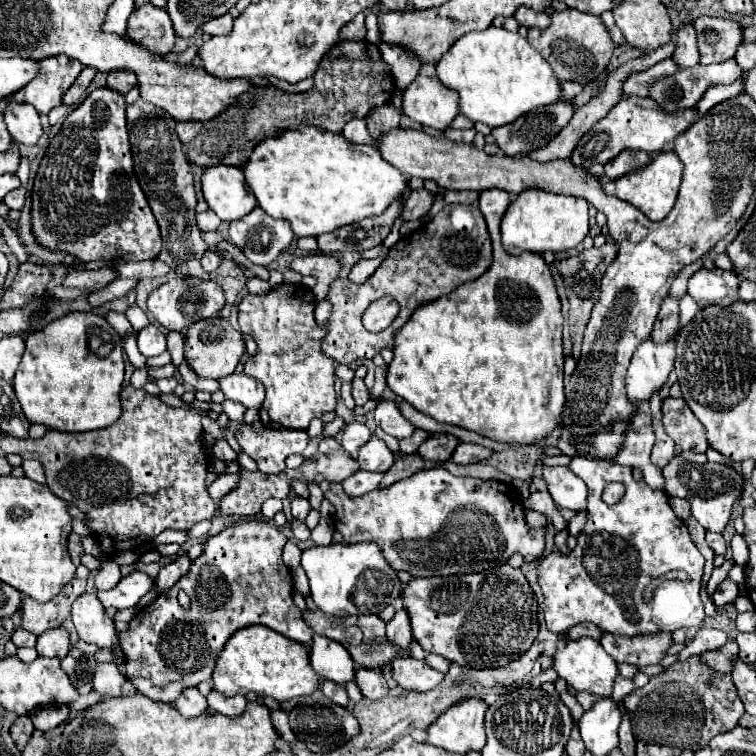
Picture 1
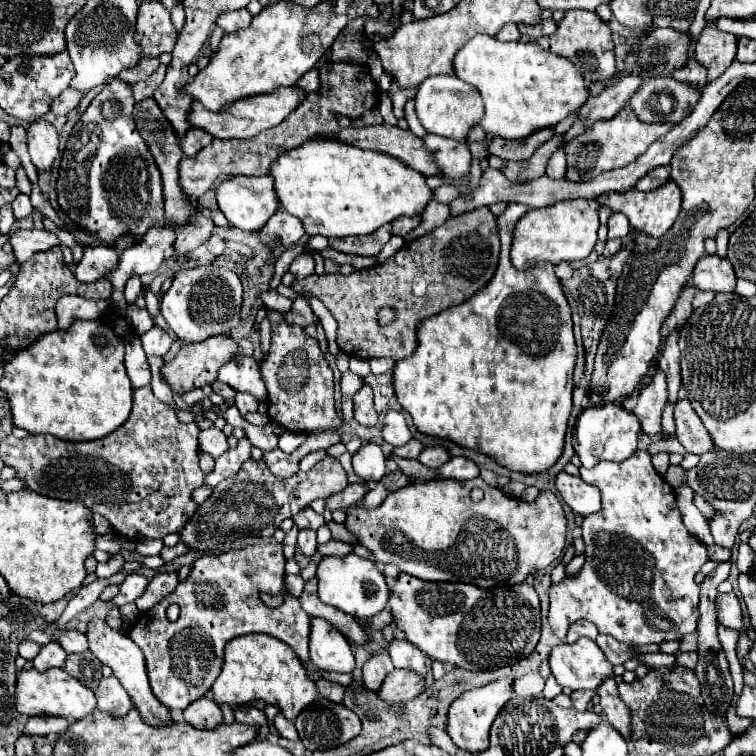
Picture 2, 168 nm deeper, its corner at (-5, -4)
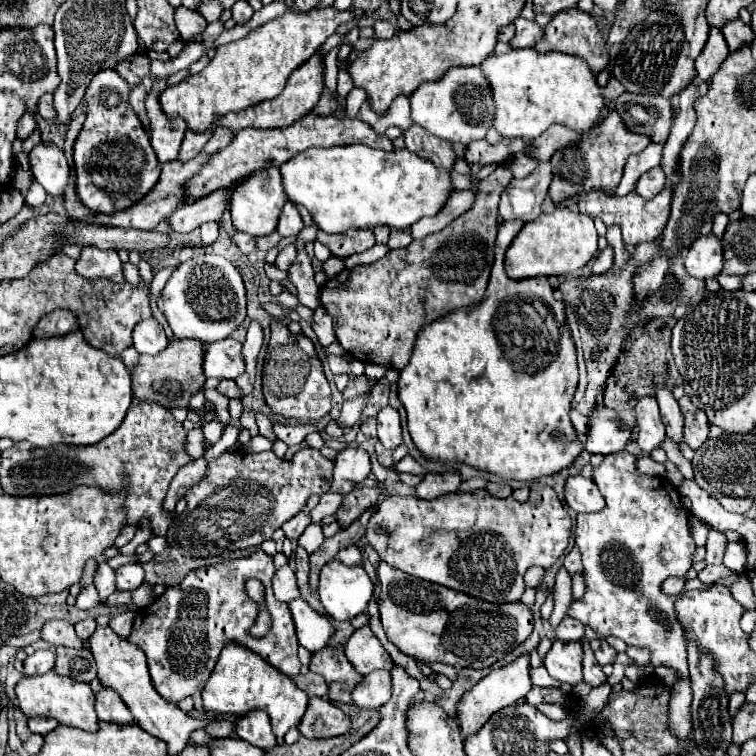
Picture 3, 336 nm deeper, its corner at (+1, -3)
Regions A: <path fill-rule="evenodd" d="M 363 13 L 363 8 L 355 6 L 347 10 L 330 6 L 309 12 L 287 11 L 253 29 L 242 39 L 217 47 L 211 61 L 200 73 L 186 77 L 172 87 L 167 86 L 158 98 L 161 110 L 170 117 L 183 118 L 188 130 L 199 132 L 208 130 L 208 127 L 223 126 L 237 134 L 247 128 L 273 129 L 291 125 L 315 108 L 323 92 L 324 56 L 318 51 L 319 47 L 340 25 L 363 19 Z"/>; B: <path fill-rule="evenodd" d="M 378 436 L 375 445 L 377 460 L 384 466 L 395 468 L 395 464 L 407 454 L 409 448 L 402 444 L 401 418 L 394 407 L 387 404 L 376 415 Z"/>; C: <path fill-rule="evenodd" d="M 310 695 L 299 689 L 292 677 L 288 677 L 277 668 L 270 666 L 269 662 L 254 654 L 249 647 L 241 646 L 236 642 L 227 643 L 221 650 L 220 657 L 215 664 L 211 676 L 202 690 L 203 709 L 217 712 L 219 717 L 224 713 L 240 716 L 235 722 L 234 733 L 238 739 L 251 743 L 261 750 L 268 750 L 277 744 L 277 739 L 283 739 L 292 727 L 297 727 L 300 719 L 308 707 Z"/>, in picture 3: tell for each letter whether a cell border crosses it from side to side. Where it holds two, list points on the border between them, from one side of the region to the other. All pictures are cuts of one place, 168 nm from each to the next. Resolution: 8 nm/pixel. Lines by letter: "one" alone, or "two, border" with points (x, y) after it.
A: two, border (318, 51), (287, 78), (280, 93), (244, 109), (220, 115), (213, 122), (213, 126)
B: two, border (377, 441), (387, 449), (401, 445)
C: two, border (241, 717), (253, 709), (262, 709), (268, 715), (269, 725), (277, 738)

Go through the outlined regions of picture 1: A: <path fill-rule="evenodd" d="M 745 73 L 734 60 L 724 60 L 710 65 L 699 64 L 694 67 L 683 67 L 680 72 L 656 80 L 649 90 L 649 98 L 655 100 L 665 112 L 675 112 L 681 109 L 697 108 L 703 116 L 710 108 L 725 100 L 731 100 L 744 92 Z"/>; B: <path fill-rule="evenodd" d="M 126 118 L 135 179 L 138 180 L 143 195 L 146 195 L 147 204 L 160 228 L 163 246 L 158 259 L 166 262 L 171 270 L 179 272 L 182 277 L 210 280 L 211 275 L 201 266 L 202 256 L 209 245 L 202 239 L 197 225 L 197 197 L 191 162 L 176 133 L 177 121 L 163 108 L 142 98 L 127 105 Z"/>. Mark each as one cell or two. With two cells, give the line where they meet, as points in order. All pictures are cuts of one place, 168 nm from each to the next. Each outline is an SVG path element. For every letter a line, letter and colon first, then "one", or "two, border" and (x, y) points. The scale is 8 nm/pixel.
A: two, border (743, 80), (741, 78), (728, 84), (714, 84), (695, 104), (696, 106)
B: one

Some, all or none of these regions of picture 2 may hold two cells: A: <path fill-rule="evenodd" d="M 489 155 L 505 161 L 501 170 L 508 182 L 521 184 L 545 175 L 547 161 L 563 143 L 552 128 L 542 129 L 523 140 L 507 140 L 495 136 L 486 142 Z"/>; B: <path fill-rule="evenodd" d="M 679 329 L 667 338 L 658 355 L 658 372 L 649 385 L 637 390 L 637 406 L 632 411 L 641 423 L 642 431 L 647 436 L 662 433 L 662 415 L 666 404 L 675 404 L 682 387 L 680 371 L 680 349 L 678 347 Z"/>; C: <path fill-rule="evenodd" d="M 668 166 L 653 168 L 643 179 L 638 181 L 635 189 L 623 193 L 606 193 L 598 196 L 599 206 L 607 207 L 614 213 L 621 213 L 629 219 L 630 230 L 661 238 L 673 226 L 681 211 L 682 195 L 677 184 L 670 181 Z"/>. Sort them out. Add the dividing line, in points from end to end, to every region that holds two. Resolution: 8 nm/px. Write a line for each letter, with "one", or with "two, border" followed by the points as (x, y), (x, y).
A: two, border (553, 136), (539, 145), (526, 159), (507, 160), (505, 162)
B: two, border (658, 371), (662, 373), (666, 383), (668, 402)
C: two, border (669, 181), (653, 190), (642, 191), (635, 189)

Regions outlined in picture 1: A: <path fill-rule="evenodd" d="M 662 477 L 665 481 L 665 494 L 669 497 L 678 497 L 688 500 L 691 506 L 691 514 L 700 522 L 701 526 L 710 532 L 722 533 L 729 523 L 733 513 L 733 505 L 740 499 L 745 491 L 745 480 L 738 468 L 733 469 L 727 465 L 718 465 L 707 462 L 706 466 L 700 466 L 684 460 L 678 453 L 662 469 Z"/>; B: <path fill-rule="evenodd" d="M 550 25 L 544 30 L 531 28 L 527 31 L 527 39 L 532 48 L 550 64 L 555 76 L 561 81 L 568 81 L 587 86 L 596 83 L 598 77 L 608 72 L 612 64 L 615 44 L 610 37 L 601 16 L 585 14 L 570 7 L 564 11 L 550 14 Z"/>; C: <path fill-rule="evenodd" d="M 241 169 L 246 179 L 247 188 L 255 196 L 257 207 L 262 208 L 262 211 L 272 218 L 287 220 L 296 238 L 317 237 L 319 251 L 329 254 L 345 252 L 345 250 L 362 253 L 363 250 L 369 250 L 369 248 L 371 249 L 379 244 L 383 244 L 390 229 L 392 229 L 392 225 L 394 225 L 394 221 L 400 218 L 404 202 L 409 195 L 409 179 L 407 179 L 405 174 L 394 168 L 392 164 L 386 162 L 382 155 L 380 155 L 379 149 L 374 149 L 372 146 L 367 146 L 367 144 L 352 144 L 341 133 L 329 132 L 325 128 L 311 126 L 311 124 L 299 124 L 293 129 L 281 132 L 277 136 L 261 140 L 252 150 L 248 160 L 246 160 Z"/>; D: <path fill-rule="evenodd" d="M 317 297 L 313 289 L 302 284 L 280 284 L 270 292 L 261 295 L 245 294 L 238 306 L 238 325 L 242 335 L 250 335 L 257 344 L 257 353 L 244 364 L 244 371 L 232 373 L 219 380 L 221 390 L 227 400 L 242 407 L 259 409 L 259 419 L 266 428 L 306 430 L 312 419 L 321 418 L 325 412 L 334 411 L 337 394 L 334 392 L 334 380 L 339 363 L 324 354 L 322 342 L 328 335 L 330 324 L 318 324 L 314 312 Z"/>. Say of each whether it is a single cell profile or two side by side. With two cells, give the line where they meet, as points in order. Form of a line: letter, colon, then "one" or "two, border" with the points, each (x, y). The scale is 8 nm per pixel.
A: one
B: one
C: two, border (408, 190), (396, 197), (380, 213), (363, 217), (317, 237)
D: two, border (242, 372), (253, 376), (264, 389), (264, 398), (259, 409)

